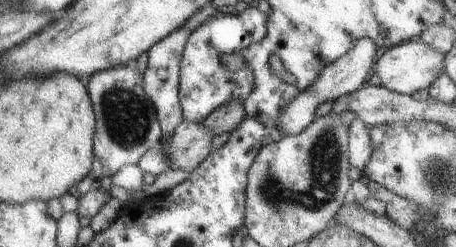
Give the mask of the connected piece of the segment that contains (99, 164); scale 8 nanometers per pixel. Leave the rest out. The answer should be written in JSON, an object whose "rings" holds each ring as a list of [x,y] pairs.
{"rings":[[[134,64],[94,72],[88,90],[96,112],[96,162],[88,180],[102,182],[104,178],[114,178],[126,166],[140,166],[142,158],[164,142],[164,128],[156,102],[146,92],[146,72],[138,72]]]}

